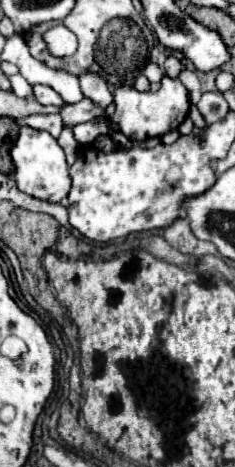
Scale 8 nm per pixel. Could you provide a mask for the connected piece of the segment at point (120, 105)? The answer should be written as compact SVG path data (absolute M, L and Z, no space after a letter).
M164 77L162 87L156 93L152 91L140 93L130 85L116 87L114 105L116 105L116 111L112 115L112 121L122 129L122 133L134 139L148 139L148 137L162 137L164 133L178 129L188 117L190 99L188 99L188 89L178 79Z

